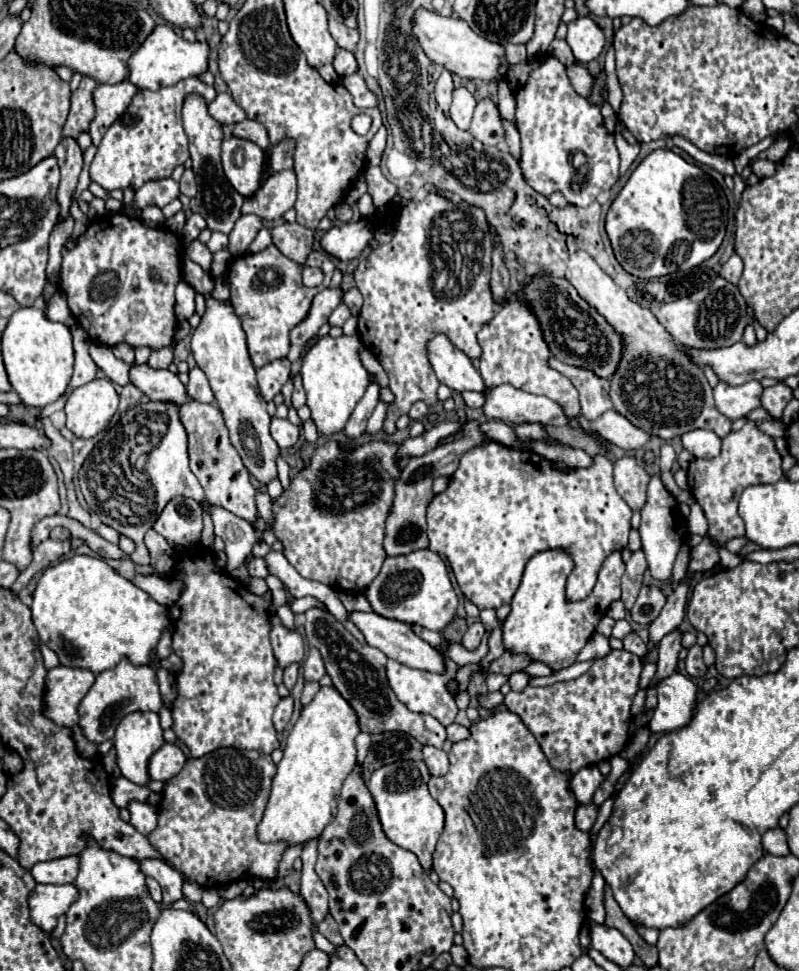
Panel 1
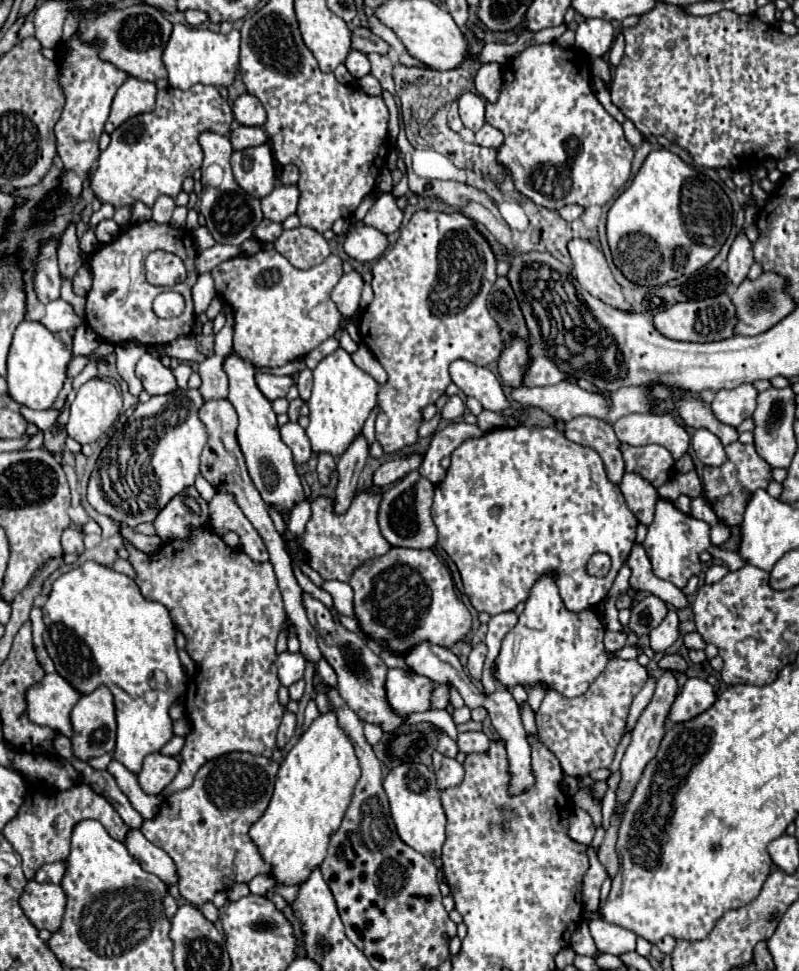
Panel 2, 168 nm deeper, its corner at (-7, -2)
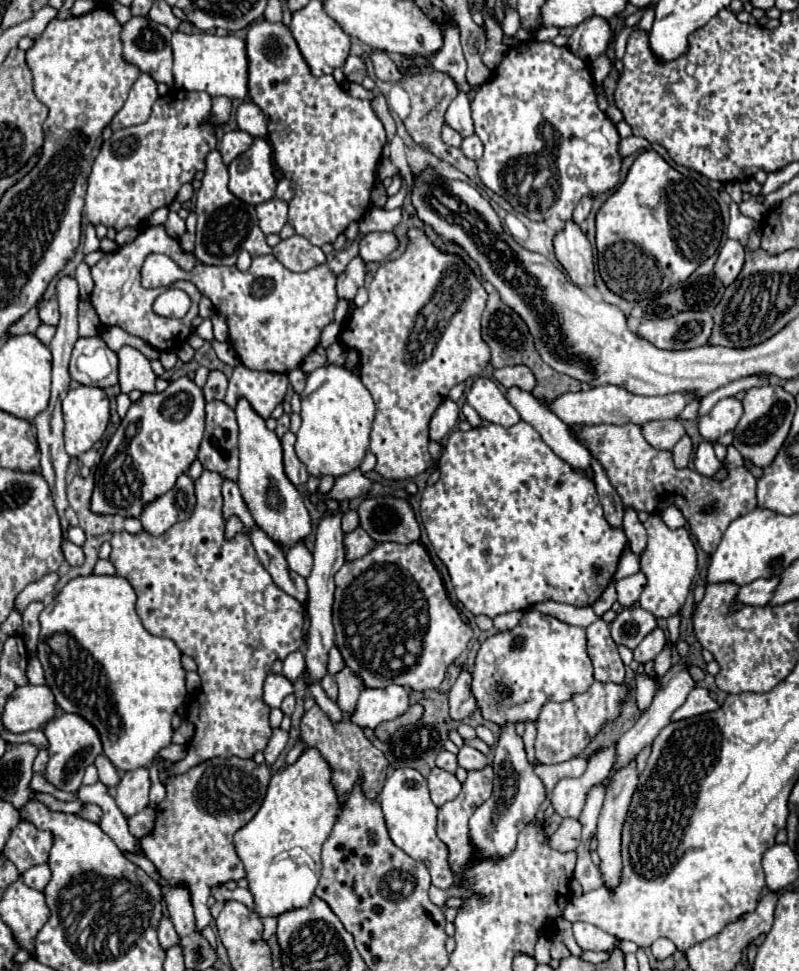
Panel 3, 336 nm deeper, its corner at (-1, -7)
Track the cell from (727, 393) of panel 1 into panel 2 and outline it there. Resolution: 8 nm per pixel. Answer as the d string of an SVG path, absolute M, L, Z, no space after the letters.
M741 384L733 390L719 390L711 410L715 418L727 426L739 426L743 420L751 418L755 412L757 390L751 384Z

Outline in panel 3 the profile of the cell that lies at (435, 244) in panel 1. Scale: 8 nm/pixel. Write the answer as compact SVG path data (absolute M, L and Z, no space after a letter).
M411 227L407 231L405 251L397 259L381 263L369 285L369 301L363 307L353 309L351 319L341 331L341 343L359 353L361 381L373 395L377 407L369 451L375 453L375 471L383 477L407 479L429 467L429 421L435 409L445 401L451 387L477 377L491 361L489 345L485 345L481 337L481 313L485 301L487 291L469 265L459 255L437 249L423 229Z

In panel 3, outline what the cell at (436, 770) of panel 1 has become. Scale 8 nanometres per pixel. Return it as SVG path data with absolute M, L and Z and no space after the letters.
M439 767L431 769L431 775L427 777L427 781L429 781L429 791L431 791L431 801L437 807L455 799L461 791L461 783L457 781L457 777L453 773L445 773Z

